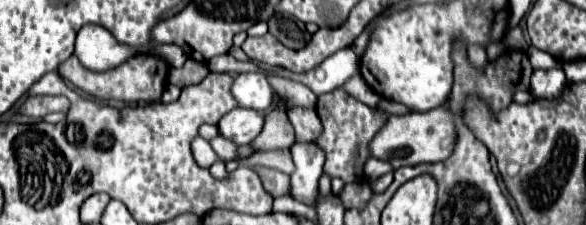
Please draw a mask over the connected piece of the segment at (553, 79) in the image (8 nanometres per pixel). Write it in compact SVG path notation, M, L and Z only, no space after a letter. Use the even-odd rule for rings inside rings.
M561 68L535 70L531 76L531 94L535 98L553 100L553 98L561 96L565 84L567 84L567 78L565 78L565 72Z

